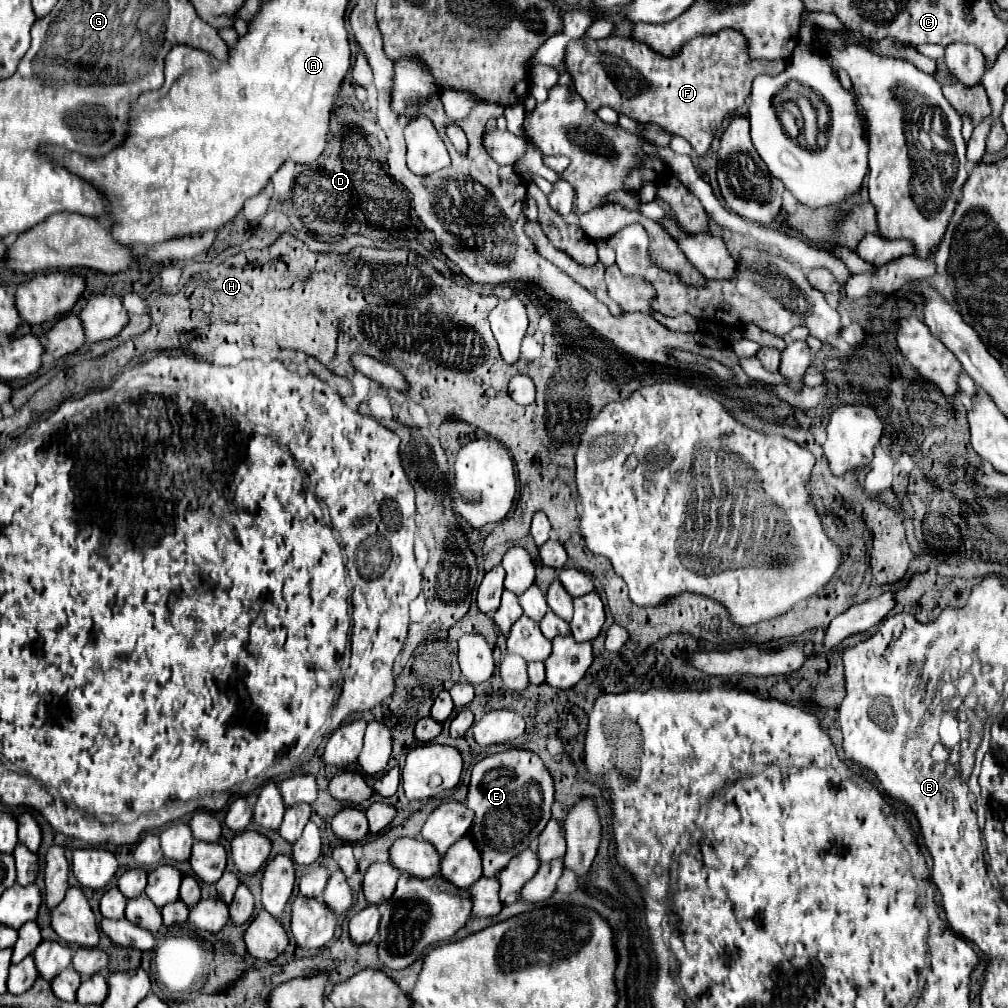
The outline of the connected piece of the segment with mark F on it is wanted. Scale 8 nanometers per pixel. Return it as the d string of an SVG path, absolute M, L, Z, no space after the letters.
M733 29L693 37L673 57L663 57L633 37L611 35L599 41L583 37L569 41L565 65L575 91L589 109L597 111L605 105L639 125L657 125L671 135L687 139L697 155L707 153L723 119L745 103L755 75L779 75L785 69L785 61L753 61L747 53L745 37Z

